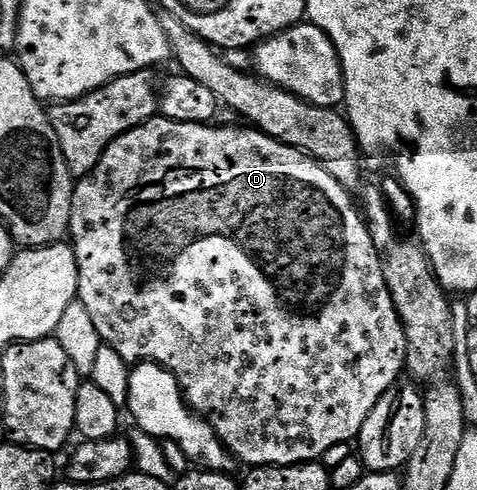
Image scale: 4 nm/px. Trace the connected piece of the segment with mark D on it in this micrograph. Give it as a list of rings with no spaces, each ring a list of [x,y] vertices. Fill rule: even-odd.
[[[156,115],[156,116],[154,116],[154,117],[152,117],[152,118],[151,118],[151,120],[150,120],[150,121],[146,121],[146,122],[145,122],[145,123],[141,123],[141,124],[140,124],[140,125],[138,125],[138,126],[137,126],[137,127],[133,127],[133,131],[125,131],[125,135],[121,135],[121,136],[120,136],[120,137],[119,137],[119,138],[118,138],[118,139],[117,139],[117,140],[116,140],[116,141],[114,141],[114,142],[113,142],[113,143],[109,143],[109,147],[108,147],[108,148],[107,148],[107,150],[106,150],[106,151],[104,151],[104,153],[103,153],[103,154],[102,154],[102,155],[101,155],[101,159],[100,159],[100,160],[99,160],[99,162],[98,162],[98,163],[97,163],[97,167],[93,167],[93,171],[92,171],[92,172],[91,172],[91,173],[90,173],[90,174],[89,174],[89,175],[88,175],[88,176],[87,176],[87,177],[80,177],[80,178],[78,178],[78,181],[77,181],[77,184],[76,184],[76,186],[75,186],[75,194],[74,194],[74,195],[73,195],[73,207],[72,207],[72,208],[71,208],[71,228],[70,228],[70,230],[69,230],[69,244],[70,244],[70,246],[71,246],[71,248],[72,248],[72,249],[74,249],[74,250],[75,250],[75,258],[76,258],[76,259],[77,259],[77,271],[78,271],[78,272],[79,272],[79,296],[78,296],[78,298],[77,298],[77,299],[78,299],[78,300],[79,300],[79,301],[80,301],[80,302],[81,302],[81,304],[82,304],[82,305],[83,305],[83,306],[84,306],[84,307],[85,307],[85,311],[89,311],[89,315],[93,315],[93,327],[97,327],[97,335],[98,335],[98,336],[99,336],[99,340],[100,340],[100,342],[102,342],[102,344],[105,344],[105,345],[107,345],[107,346],[109,346],[109,348],[113,348],[113,349],[114,349],[114,350],[115,350],[115,351],[117,351],[117,354],[118,354],[118,355],[121,355],[121,356],[123,356],[123,357],[124,357],[124,359],[125,359],[125,360],[126,360],[126,361],[127,361],[127,362],[128,362],[128,363],[142,363],[142,362],[145,362],[145,361],[151,361],[151,362],[153,362],[153,363],[154,363],[154,365],[160,365],[160,367],[161,367],[161,368],[162,368],[162,369],[168,369],[168,371],[170,371],[170,373],[172,373],[172,375],[173,375],[173,376],[175,376],[175,378],[176,378],[176,379],[177,379],[177,383],[178,383],[178,384],[179,384],[179,387],[180,387],[180,389],[182,389],[182,390],[183,390],[183,399],[184,399],[184,401],[186,401],[186,402],[187,402],[187,404],[188,404],[188,405],[190,405],[190,406],[191,406],[191,408],[192,408],[192,409],[194,409],[194,410],[195,410],[195,412],[196,412],[196,413],[198,413],[198,414],[199,414],[199,416],[200,416],[200,417],[202,417],[202,418],[204,418],[204,419],[206,419],[206,420],[207,420],[207,422],[208,422],[208,423],[209,423],[209,424],[211,424],[211,426],[213,426],[213,427],[214,427],[214,428],[215,428],[215,433],[216,433],[216,435],[218,435],[218,436],[219,436],[219,437],[220,437],[220,438],[221,438],[221,439],[222,439],[222,441],[223,441],[223,445],[224,445],[224,446],[225,446],[225,447],[226,447],[226,448],[227,448],[227,450],[229,450],[229,451],[230,451],[230,453],[231,453],[231,455],[232,455],[232,458],[234,458],[234,460],[235,460],[235,461],[236,461],[236,462],[239,462],[239,461],[244,461],[244,463],[245,463],[245,464],[247,464],[247,467],[286,467],[286,466],[288,466],[288,465],[305,465],[305,464],[308,464],[308,463],[315,463],[315,462],[318,462],[318,461],[319,461],[319,460],[320,460],[320,459],[321,459],[321,458],[322,458],[322,457],[323,457],[323,456],[324,456],[324,455],[325,455],[325,451],[329,451],[329,447],[337,447],[337,443],[351,443],[351,442],[354,442],[354,441],[355,441],[355,440],[356,440],[356,438],[358,438],[358,436],[359,436],[359,432],[360,432],[360,431],[361,431],[361,427],[362,427],[362,426],[363,426],[363,424],[364,424],[364,423],[365,423],[365,419],[369,419],[369,411],[373,411],[373,407],[377,407],[377,403],[378,403],[378,402],[379,402],[379,400],[380,400],[380,399],[381,399],[381,395],[385,395],[385,391],[389,391],[389,390],[390,390],[390,389],[391,389],[391,388],[392,388],[392,387],[394,387],[394,386],[395,386],[395,385],[396,385],[396,383],[397,383],[397,382],[398,382],[398,381],[399,381],[399,380],[400,380],[400,378],[402,378],[402,377],[399,377],[399,376],[401,376],[401,375],[402,375],[402,376],[404,376],[404,373],[405,373],[405,370],[406,370],[406,367],[407,367],[407,340],[406,340],[406,339],[405,339],[405,327],[404,327],[404,326],[403,326],[403,324],[402,324],[402,323],[401,323],[401,319],[400,319],[400,318],[399,318],[399,315],[398,315],[398,313],[397,313],[397,307],[396,307],[396,306],[395,306],[395,304],[394,304],[394,303],[393,303],[393,295],[389,295],[389,287],[388,287],[388,286],[387,286],[387,284],[386,284],[386,283],[385,283],[385,271],[381,271],[381,259],[380,259],[380,258],[379,258],[379,252],[378,252],[378,251],[377,251],[377,247],[373,247],[373,239],[372,239],[372,238],[371,238],[371,236],[370,236],[370,235],[369,235],[369,231],[368,231],[368,230],[367,230],[367,223],[366,223],[366,221],[364,221],[364,219],[363,219],[363,214],[362,214],[362,212],[361,212],[361,209],[360,209],[360,206],[359,206],[359,205],[358,205],[358,204],[356,204],[356,202],[355,202],[355,205],[354,205],[354,203],[353,203],[353,202],[351,202],[351,197],[352,197],[352,194],[351,194],[351,193],[350,193],[350,192],[349,192],[349,190],[348,190],[348,189],[346,189],[346,188],[345,188],[345,187],[341,187],[341,183],[337,183],[337,179],[335,179],[335,178],[334,178],[334,177],[333,177],[333,175],[329,175],[329,171],[328,171],[328,170],[327,170],[327,168],[326,168],[326,167],[324,167],[324,166],[323,166],[323,165],[321,165],[321,164],[319,164],[319,162],[318,162],[318,161],[314,161],[314,159],[312,159],[312,158],[311,158],[311,157],[308,157],[308,156],[307,156],[307,154],[306,154],[306,153],[303,153],[303,152],[302,152],[302,151],[300,151],[300,150],[299,150],[299,149],[294,149],[294,147],[293,147],[293,146],[291,146],[291,145],[286,145],[286,144],[285,144],[285,143],[281,143],[281,142],[280,142],[280,141],[278,141],[278,140],[277,140],[277,139],[273,139],[273,138],[272,138],[272,137],[266,137],[266,136],[265,136],[265,134],[264,134],[264,133],[261,133],[261,132],[259,132],[259,130],[258,130],[258,129],[256,129],[256,128],[254,128],[254,127],[242,127],[242,128],[243,128],[243,129],[222,129],[222,127],[221,127],[221,126],[219,126],[219,123],[212,123],[212,124],[210,124],[210,125],[198,125],[198,124],[197,124],[197,123],[181,123],[181,122],[180,122],[180,121],[174,121],[174,120],[173,120],[173,119],[169,119],[169,118],[168,118],[168,117],[164,117],[164,116],[162,116],[162,115]]]

